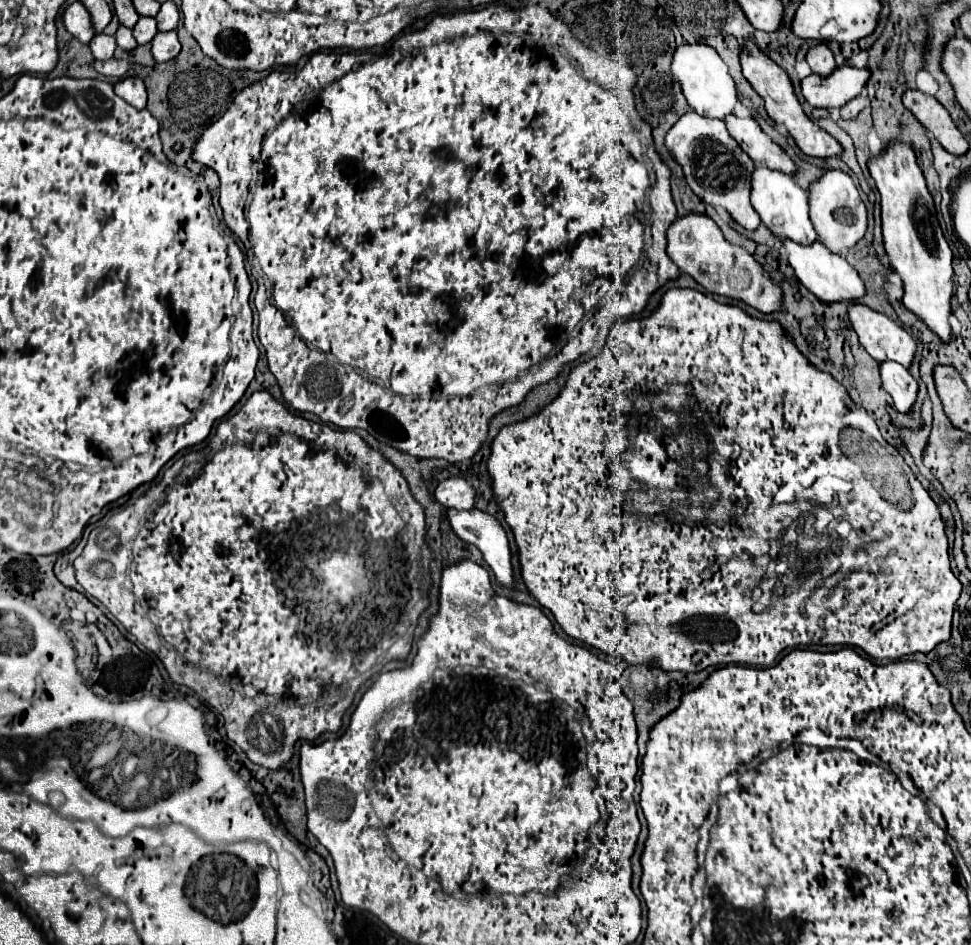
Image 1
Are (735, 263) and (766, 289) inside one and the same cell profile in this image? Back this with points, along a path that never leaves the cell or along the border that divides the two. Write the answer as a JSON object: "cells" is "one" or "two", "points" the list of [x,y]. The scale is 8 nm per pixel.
{"cells":"one","points":[[742,260],[762,280]]}

